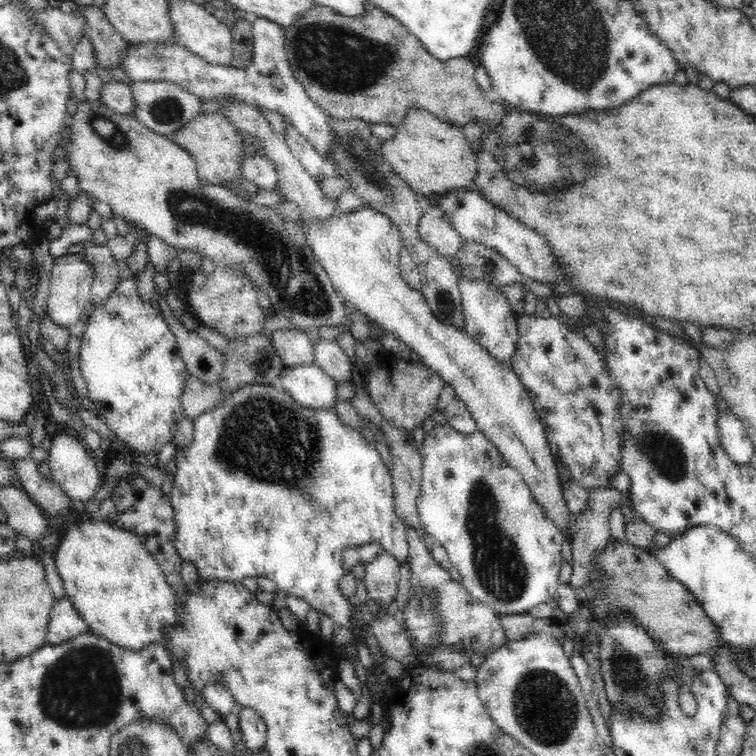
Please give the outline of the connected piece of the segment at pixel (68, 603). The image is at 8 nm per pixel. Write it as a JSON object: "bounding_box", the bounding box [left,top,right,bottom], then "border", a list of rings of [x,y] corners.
{"bounding_box":[47,596,88,645],"border":[[[67,596],[57,598],[51,612],[51,621],[47,632],[49,644],[57,645],[88,632],[88,624],[77,613],[71,599]]]}

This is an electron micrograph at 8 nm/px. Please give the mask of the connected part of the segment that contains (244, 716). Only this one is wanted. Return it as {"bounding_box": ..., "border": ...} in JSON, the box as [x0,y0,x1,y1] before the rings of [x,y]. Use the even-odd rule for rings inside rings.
{"bounding_box":[238,706,267,754],"border":[[[244,706],[239,707],[238,718],[245,748],[258,754],[265,746],[267,738],[267,724],[264,717],[258,714],[257,710]]]}

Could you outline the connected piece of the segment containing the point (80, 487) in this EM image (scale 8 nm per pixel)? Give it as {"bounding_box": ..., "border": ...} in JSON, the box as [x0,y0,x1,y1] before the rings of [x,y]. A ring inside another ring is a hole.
{"bounding_box":[47,429,102,501],"border":[[[70,429],[54,436],[51,441],[52,444],[47,458],[51,470],[50,479],[56,481],[70,498],[82,501],[93,498],[96,490],[101,487],[102,474],[90,453]]]}

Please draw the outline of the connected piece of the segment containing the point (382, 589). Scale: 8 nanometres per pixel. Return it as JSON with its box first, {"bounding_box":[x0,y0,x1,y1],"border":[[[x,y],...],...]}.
{"bounding_box":[363,553,404,608],"border":[[[390,553],[377,554],[366,565],[363,583],[369,598],[386,608],[394,600],[400,580],[400,568],[404,564]]]}

